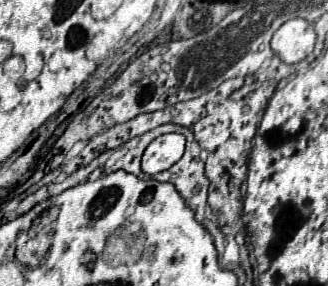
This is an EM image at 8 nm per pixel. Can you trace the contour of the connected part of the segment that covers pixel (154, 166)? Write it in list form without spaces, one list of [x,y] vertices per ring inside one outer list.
[[[163,134],[147,146],[141,160],[141,168],[149,176],[163,172],[183,156],[183,150],[185,150],[183,134]]]

